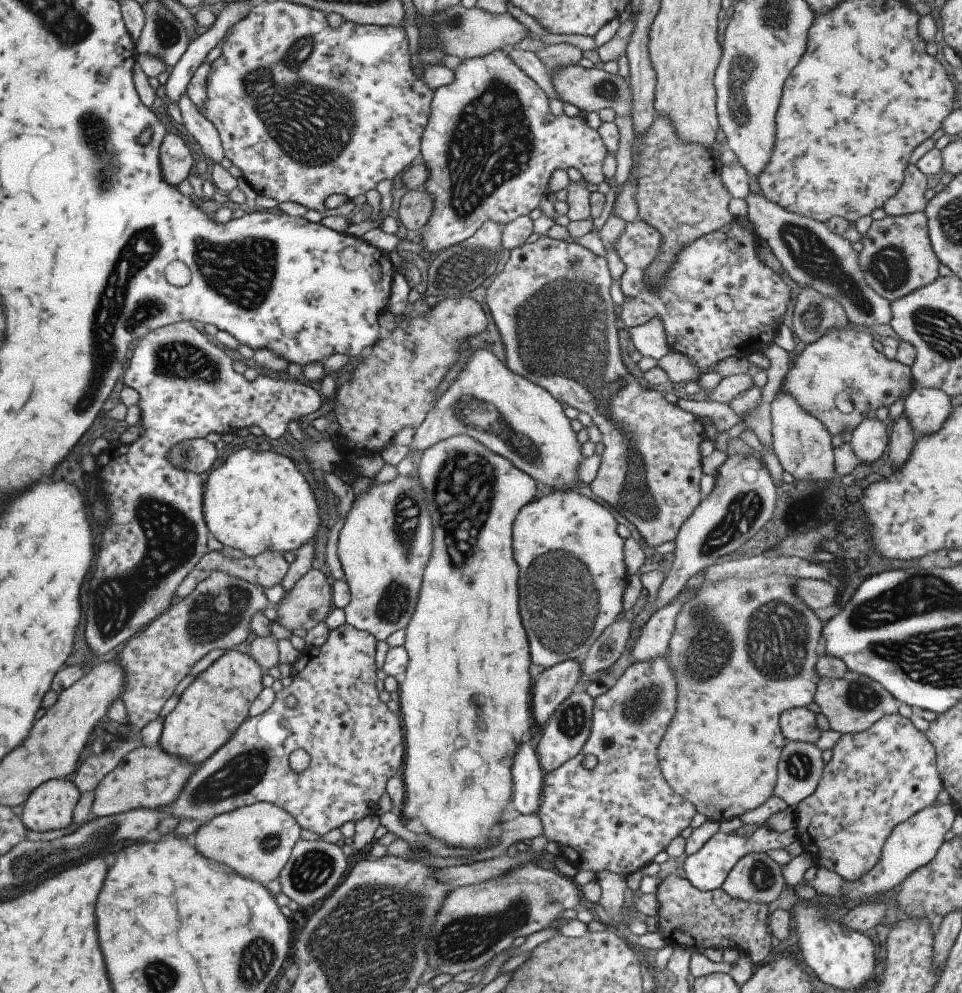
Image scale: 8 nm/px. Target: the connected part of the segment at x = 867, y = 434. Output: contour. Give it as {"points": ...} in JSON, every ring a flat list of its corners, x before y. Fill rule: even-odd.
{"points":[[864,419,851,432,848,445,859,464,873,464,888,446,889,426,886,423]]}

